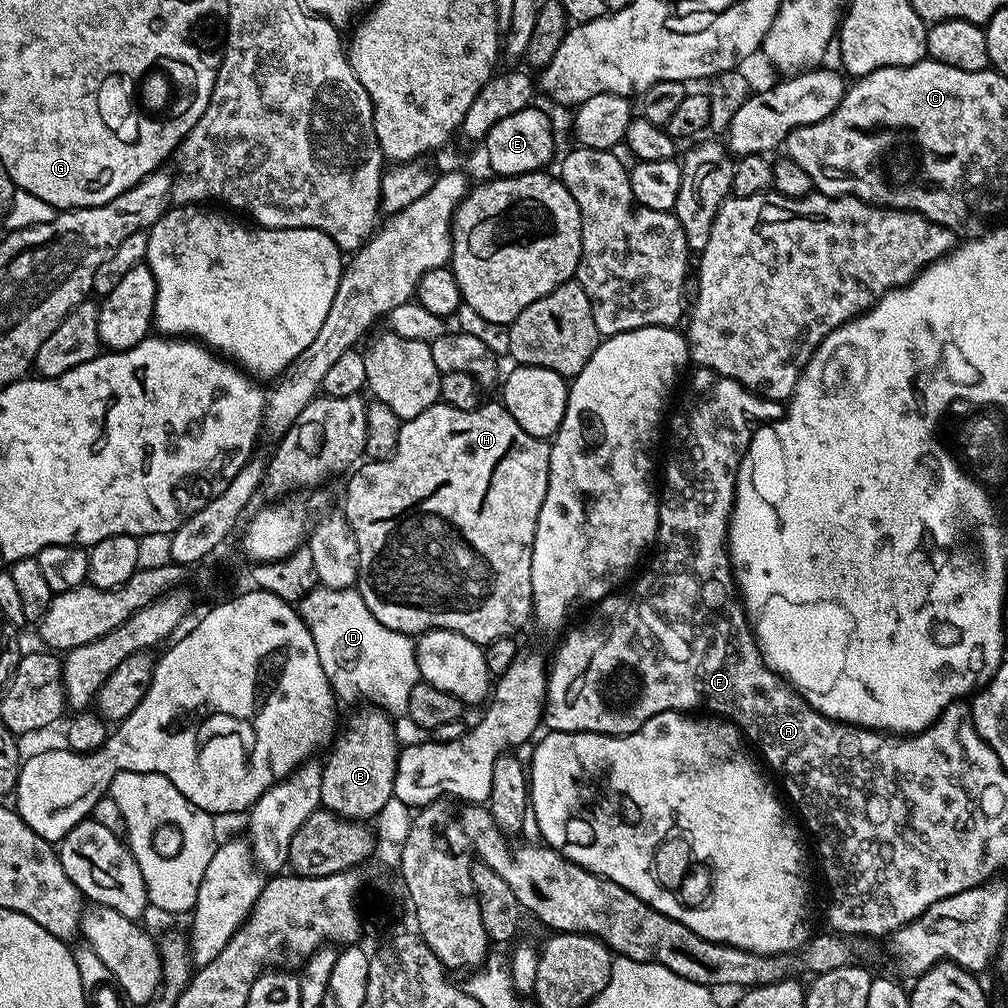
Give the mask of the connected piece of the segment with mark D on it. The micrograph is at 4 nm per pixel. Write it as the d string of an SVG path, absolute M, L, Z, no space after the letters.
M315 585L296 609L314 638L319 661L339 701L372 700L394 716L407 717L410 690L422 678L413 637L382 626L354 588Z

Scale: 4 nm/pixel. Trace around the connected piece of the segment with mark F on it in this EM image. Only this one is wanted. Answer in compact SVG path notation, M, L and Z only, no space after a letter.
M697 367L695 371L684 392L680 413L672 420L664 492L662 488L658 496L660 549L652 560L644 589L634 593L632 600L621 594L607 596L591 609L592 617L585 624L569 627L563 633L564 641L557 646L556 657L548 668L548 696L544 699L542 721L545 729L629 736L658 714L688 714L693 711L691 708L709 708L709 713L727 718L740 729L748 720L760 720L760 692L784 692L789 685L765 664L756 645L727 550L736 479L752 433L759 425L782 419L786 408L779 400L767 400L743 388L734 378L719 376L708 368Z

